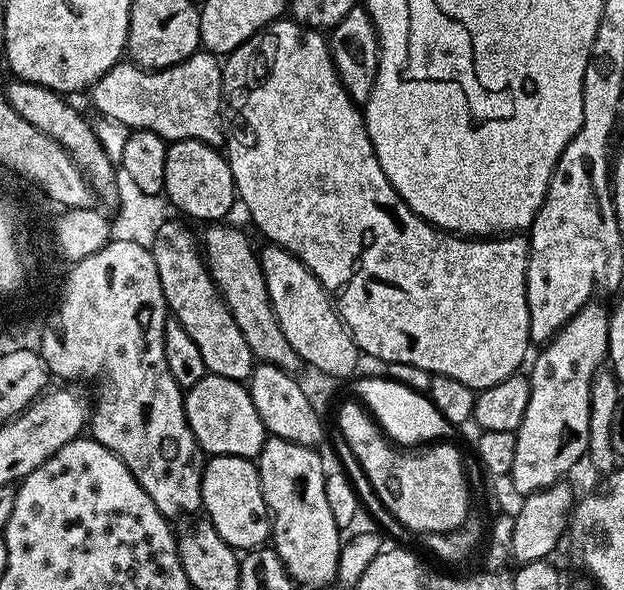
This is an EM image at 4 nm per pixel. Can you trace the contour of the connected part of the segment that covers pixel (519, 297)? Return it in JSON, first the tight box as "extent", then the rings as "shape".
{"extent":[221,18,531,390],"shape":[[[292,18],[272,20],[265,28],[243,42],[236,50],[224,57],[221,69],[221,98],[225,105],[223,116],[227,121],[227,159],[233,175],[236,195],[245,203],[253,224],[266,236],[266,241],[276,247],[285,248],[297,260],[305,264],[311,273],[325,287],[336,309],[337,315],[348,328],[353,341],[362,353],[385,360],[386,365],[406,364],[419,366],[430,374],[459,378],[475,390],[490,388],[514,375],[525,360],[525,351],[531,348],[529,338],[529,303],[525,297],[525,275],[529,265],[529,242],[521,234],[502,234],[496,238],[466,238],[452,232],[443,232],[429,221],[416,216],[399,198],[395,186],[387,182],[383,166],[371,146],[371,138],[365,129],[362,109],[347,94],[343,82],[339,82],[335,66],[331,62],[328,39],[316,28],[306,28]]]}

